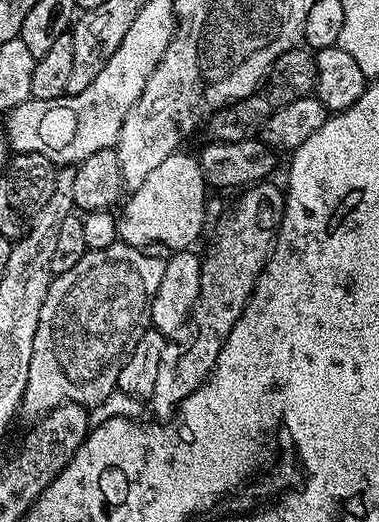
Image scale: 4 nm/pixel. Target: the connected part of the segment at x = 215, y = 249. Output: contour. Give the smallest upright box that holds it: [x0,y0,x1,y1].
[151,180,285,419]

